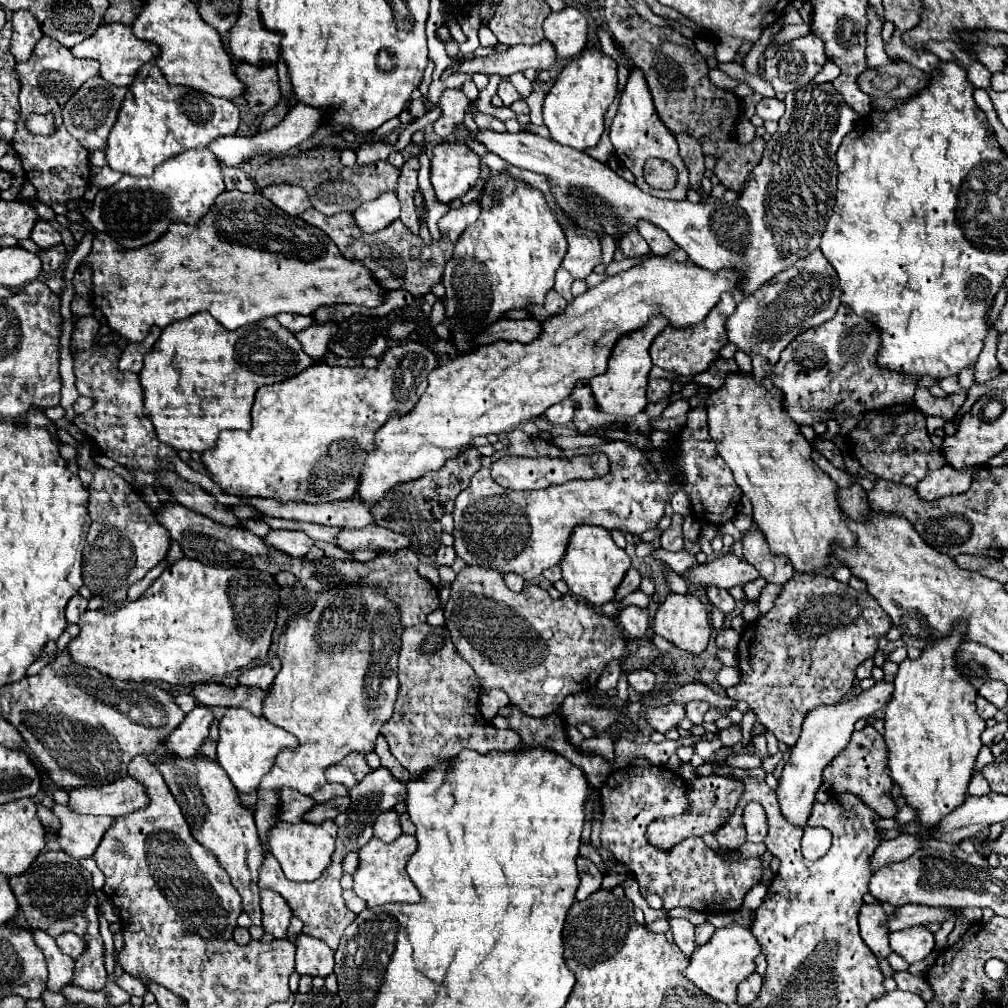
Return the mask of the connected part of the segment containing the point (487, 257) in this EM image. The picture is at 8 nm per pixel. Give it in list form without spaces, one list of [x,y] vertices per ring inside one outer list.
[[[507,172],[491,174],[485,182],[479,196],[481,216],[475,224],[467,226],[459,236],[453,248],[453,256],[445,262],[445,270],[441,276],[443,286],[447,288],[445,310],[451,342],[459,352],[469,352],[477,346],[477,338],[487,328],[499,320],[511,308],[525,308],[529,304],[543,304],[545,294],[553,288],[555,272],[561,266],[561,260],[567,252],[567,238],[561,226],[555,220],[555,214],[547,206],[547,200],[541,190],[519,182]]]

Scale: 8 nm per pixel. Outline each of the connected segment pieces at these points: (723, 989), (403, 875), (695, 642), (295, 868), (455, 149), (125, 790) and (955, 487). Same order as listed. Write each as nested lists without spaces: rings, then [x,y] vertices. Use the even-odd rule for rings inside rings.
[[[737,922],[733,926],[715,930],[715,934],[711,936],[711,940],[703,946],[697,948],[697,952],[691,956],[689,966],[683,970],[683,974],[695,984],[699,986],[705,994],[709,994],[711,998],[733,1006],[735,1004],[735,996],[737,996],[737,986],[739,982],[755,972],[755,958],[761,954],[761,946],[757,942],[757,938],[751,934],[749,928],[739,926]]]
[[[401,834],[393,842],[381,842],[377,838],[371,838],[361,850],[359,850],[359,866],[353,874],[353,890],[355,894],[367,904],[367,908],[383,906],[389,902],[407,902],[415,904],[419,902],[419,892],[415,884],[409,880],[409,874],[405,872],[405,864],[409,862],[409,856],[417,850],[415,836]]]
[[[671,594],[659,606],[653,624],[655,634],[689,654],[701,654],[711,636],[705,604],[693,594]]]
[[[327,820],[323,824],[307,824],[307,822],[283,824],[279,822],[275,828],[269,830],[267,846],[269,846],[269,852],[279,860],[281,870],[287,876],[287,880],[313,882],[331,864],[331,854],[335,850],[335,836],[337,836],[337,826],[333,820]]]
[[[463,142],[451,144],[437,144],[431,158],[431,184],[439,202],[449,204],[455,198],[467,194],[479,178],[479,156]]]
[[[129,774],[107,786],[75,788],[69,792],[69,808],[79,814],[105,814],[117,818],[145,808],[147,804],[149,796],[145,786]]]
[[[945,464],[943,468],[929,472],[921,480],[921,484],[915,488],[915,492],[925,502],[931,502],[931,500],[937,500],[949,494],[961,494],[971,486],[971,480],[979,468],[975,466],[973,470],[967,470],[967,472],[955,472],[949,464]]]

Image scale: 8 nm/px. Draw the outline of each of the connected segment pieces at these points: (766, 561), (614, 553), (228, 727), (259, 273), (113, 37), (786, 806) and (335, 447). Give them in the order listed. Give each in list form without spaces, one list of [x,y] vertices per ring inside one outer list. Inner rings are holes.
[[[759,528],[749,530],[743,536],[743,556],[747,562],[751,562],[751,566],[757,568],[761,576],[767,578],[767,582],[773,584],[785,584],[795,572],[787,556],[771,554],[769,544]]]
[[[579,526],[571,536],[567,556],[561,560],[563,580],[567,582],[573,596],[583,598],[591,606],[603,606],[615,600],[615,592],[631,566],[631,558],[625,550],[615,546],[611,534],[605,528]]]
[[[227,708],[221,722],[219,722],[219,740],[217,740],[217,762],[231,778],[237,792],[251,792],[259,786],[261,778],[271,770],[275,764],[277,754],[283,748],[297,748],[299,740],[285,732],[283,728],[271,724],[263,716],[253,716],[249,710],[243,708]]]
[[[225,190],[217,196],[213,208],[209,208],[209,212],[193,226],[187,224],[169,224],[167,232],[137,250],[123,250],[115,240],[111,240],[111,236],[97,234],[97,238],[93,240],[93,248],[89,252],[89,256],[85,258],[85,264],[89,264],[93,268],[93,304],[95,308],[99,308],[107,320],[107,326],[121,338],[125,338],[127,342],[143,342],[143,338],[149,334],[151,326],[159,326],[159,328],[167,328],[169,324],[177,322],[177,320],[185,320],[197,312],[211,312],[215,316],[215,320],[219,320],[227,330],[235,330],[241,328],[245,324],[263,320],[267,316],[277,316],[281,312],[291,312],[291,314],[303,314],[303,316],[313,316],[313,312],[321,306],[335,306],[335,304],[357,304],[357,306],[365,306],[365,308],[377,308],[381,302],[381,288],[371,280],[371,274],[367,274],[367,270],[353,260],[343,260],[343,256],[339,256],[339,250],[335,248],[333,240],[325,234],[319,232],[319,228],[297,220],[297,216],[291,216],[287,212],[283,212],[281,208],[277,208],[271,200],[267,200],[261,194],[245,194],[239,190]]]
[[[101,24],[95,32],[95,36],[79,42],[77,46],[71,48],[73,56],[77,58],[93,58],[97,62],[101,62],[101,76],[109,82],[109,84],[115,84],[115,86],[131,86],[135,74],[139,72],[139,68],[151,60],[155,60],[159,56],[159,48],[151,42],[145,42],[145,40],[139,40],[131,26],[125,26],[125,24]]]
[[[877,682],[873,688],[861,692],[859,696],[847,702],[831,704],[831,706],[815,706],[813,710],[807,712],[797,746],[791,750],[789,760],[783,768],[783,776],[777,786],[777,798],[781,804],[781,812],[791,824],[805,826],[807,816],[811,814],[811,804],[815,802],[815,792],[821,786],[823,768],[849,744],[853,724],[859,718],[867,718],[879,712],[891,700],[891,692],[893,692],[891,682]]]
[[[403,342],[389,348],[377,368],[341,368],[315,364],[299,376],[287,378],[279,384],[261,386],[255,394],[251,418],[253,426],[249,432],[223,430],[215,450],[201,454],[201,464],[209,472],[211,480],[225,492],[241,498],[273,498],[281,504],[287,502],[345,502],[357,496],[361,464],[365,456],[375,450],[375,432],[391,416],[409,414],[419,396],[427,388],[427,376],[437,368],[435,354],[421,342]]]

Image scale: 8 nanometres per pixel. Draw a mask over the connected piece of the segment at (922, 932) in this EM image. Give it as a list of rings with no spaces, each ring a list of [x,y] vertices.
[[[915,926],[889,934],[889,944],[895,954],[905,958],[909,964],[921,962],[935,946],[933,934],[925,926]]]

